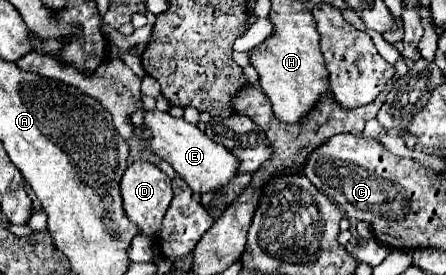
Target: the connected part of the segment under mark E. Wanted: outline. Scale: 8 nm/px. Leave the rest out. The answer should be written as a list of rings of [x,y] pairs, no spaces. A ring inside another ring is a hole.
[[[147,111],[143,125],[149,127],[153,135],[149,141],[151,151],[157,157],[169,161],[173,169],[185,179],[185,183],[197,193],[209,193],[209,191],[223,189],[239,173],[241,161],[225,145],[211,141],[205,135],[205,131],[201,131],[193,123],[187,123],[185,119],[175,119],[163,111],[153,111],[153,113]]]

